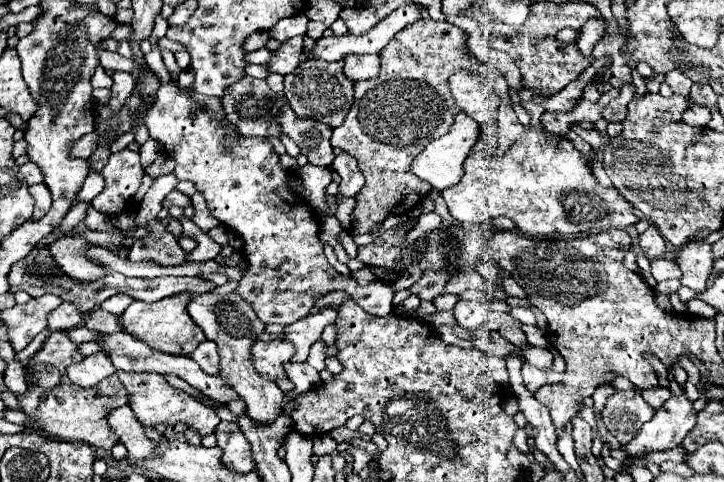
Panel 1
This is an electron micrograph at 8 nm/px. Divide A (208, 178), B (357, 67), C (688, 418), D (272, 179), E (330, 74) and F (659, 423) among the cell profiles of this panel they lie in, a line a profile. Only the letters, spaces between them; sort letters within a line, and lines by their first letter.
A D
B
C F
E

